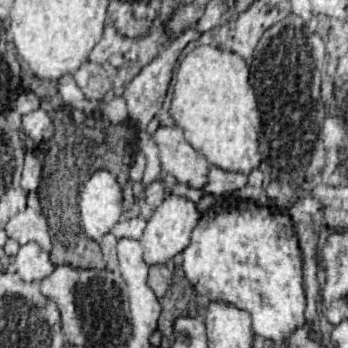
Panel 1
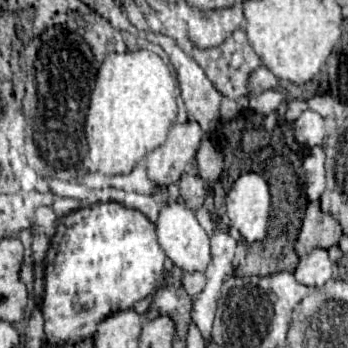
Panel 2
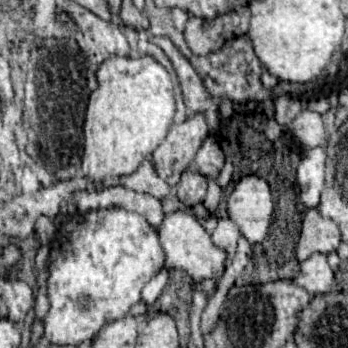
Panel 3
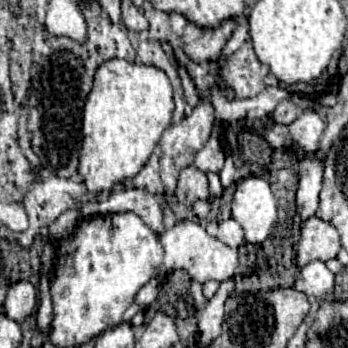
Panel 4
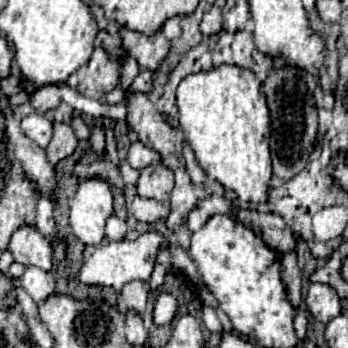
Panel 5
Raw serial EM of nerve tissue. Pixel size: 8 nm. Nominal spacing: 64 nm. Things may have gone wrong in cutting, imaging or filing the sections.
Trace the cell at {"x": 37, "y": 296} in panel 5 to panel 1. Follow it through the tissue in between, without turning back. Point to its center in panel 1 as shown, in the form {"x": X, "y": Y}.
{"x": 31, "y": 263}

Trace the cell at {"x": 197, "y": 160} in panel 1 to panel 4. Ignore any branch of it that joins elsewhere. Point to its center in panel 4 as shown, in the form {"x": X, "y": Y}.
{"x": 179, "y": 144}

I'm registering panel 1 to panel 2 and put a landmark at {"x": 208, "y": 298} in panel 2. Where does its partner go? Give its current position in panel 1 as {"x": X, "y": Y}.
{"x": 139, "y": 298}

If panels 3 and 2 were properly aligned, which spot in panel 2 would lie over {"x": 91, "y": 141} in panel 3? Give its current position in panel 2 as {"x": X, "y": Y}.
{"x": 91, "y": 141}

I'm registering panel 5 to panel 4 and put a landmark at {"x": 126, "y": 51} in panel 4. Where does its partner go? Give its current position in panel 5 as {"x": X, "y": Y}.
{"x": 221, "y": 51}

